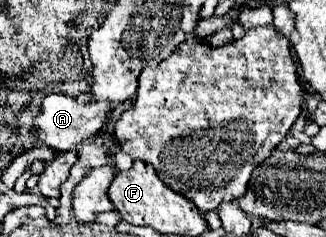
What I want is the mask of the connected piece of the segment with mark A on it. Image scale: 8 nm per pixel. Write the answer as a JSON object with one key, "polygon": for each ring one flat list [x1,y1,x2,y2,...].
{"polygon":[[61,93,47,95,43,101,41,113,35,117,37,139,43,145,53,147,57,151,71,151,73,147,81,145,81,141,89,141,103,129,109,109,111,109,111,103,107,103,107,101,79,103,75,97,69,97,69,95,61,95]]}

